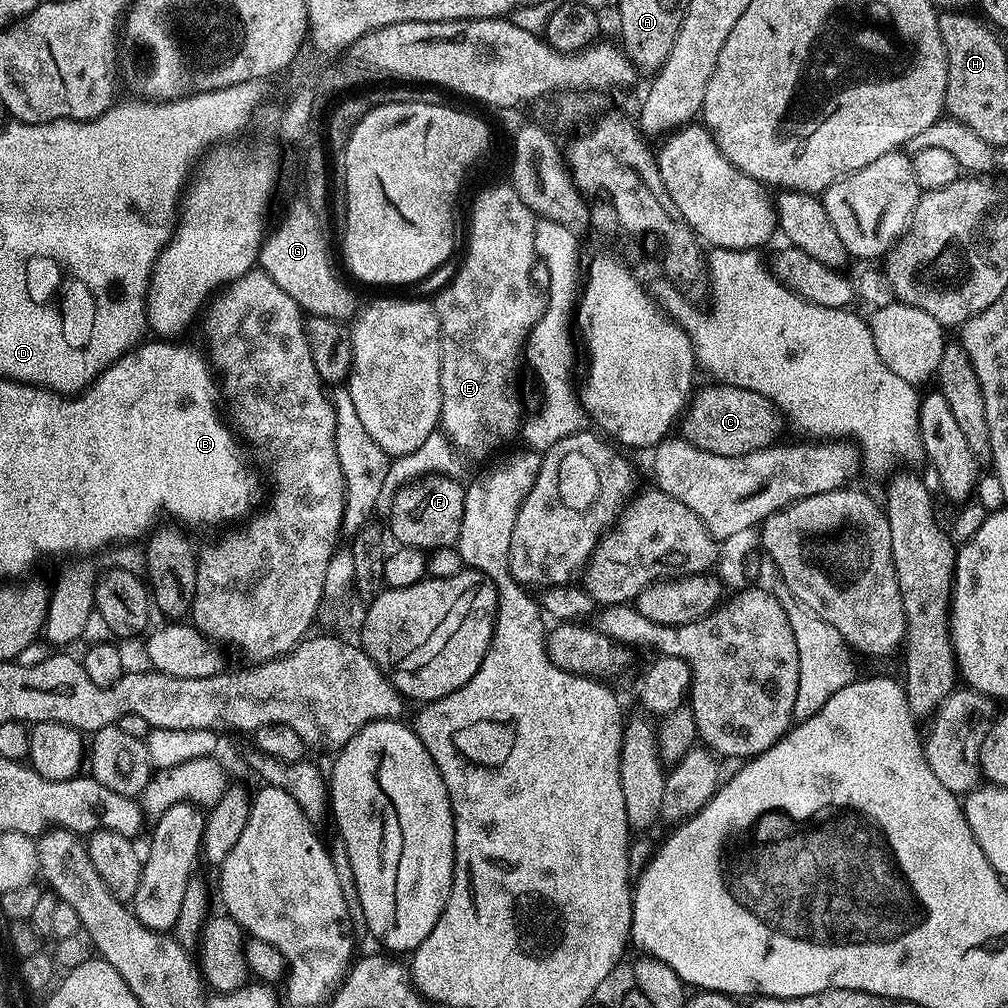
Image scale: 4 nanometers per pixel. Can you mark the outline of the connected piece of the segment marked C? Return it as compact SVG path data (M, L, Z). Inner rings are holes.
M708 382L705 388L697 387L691 393L686 407L678 420L683 439L710 454L741 456L756 452L777 443L781 417L772 401L767 400L749 388L739 388L733 384Z

